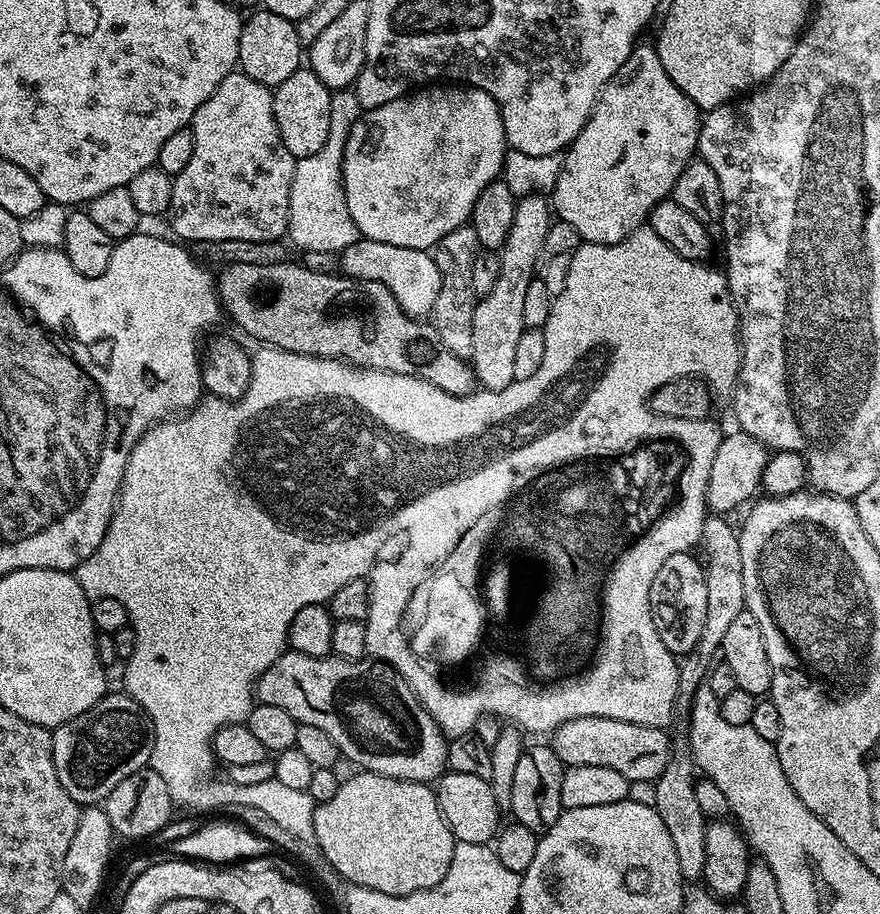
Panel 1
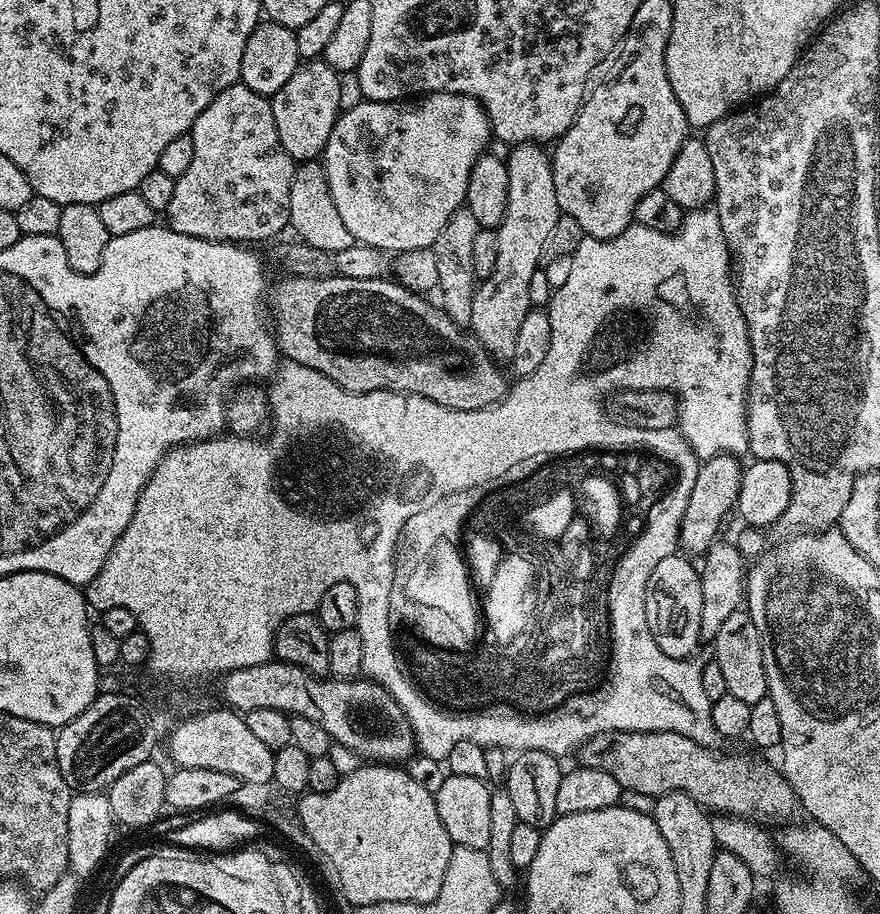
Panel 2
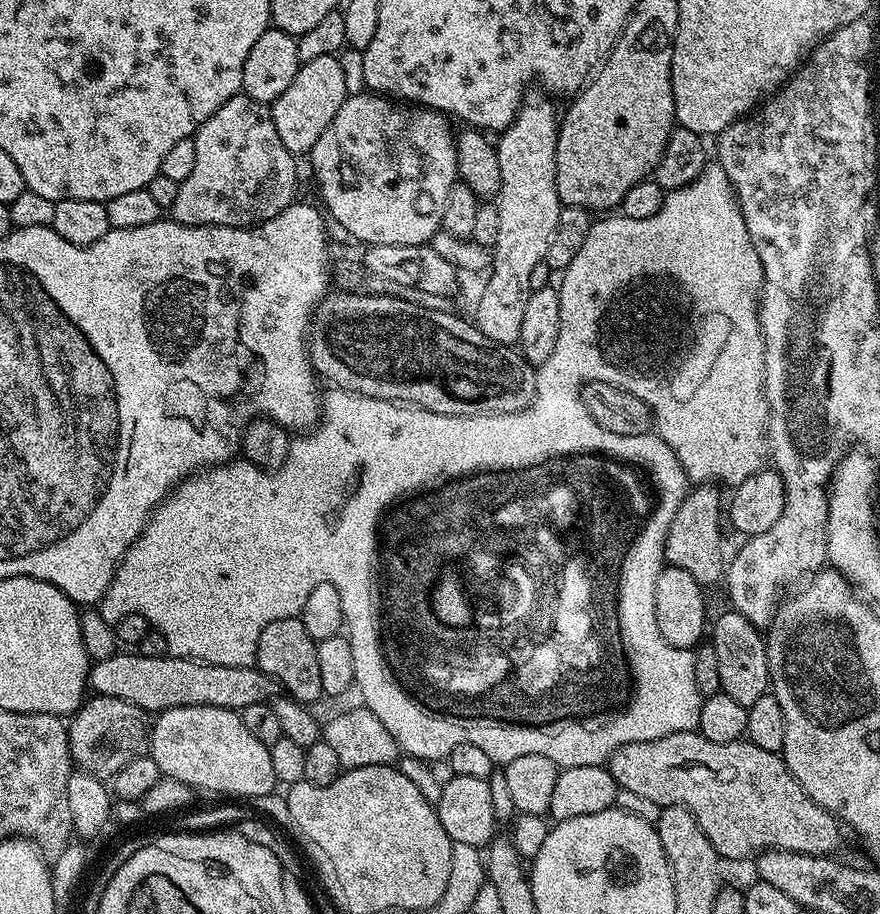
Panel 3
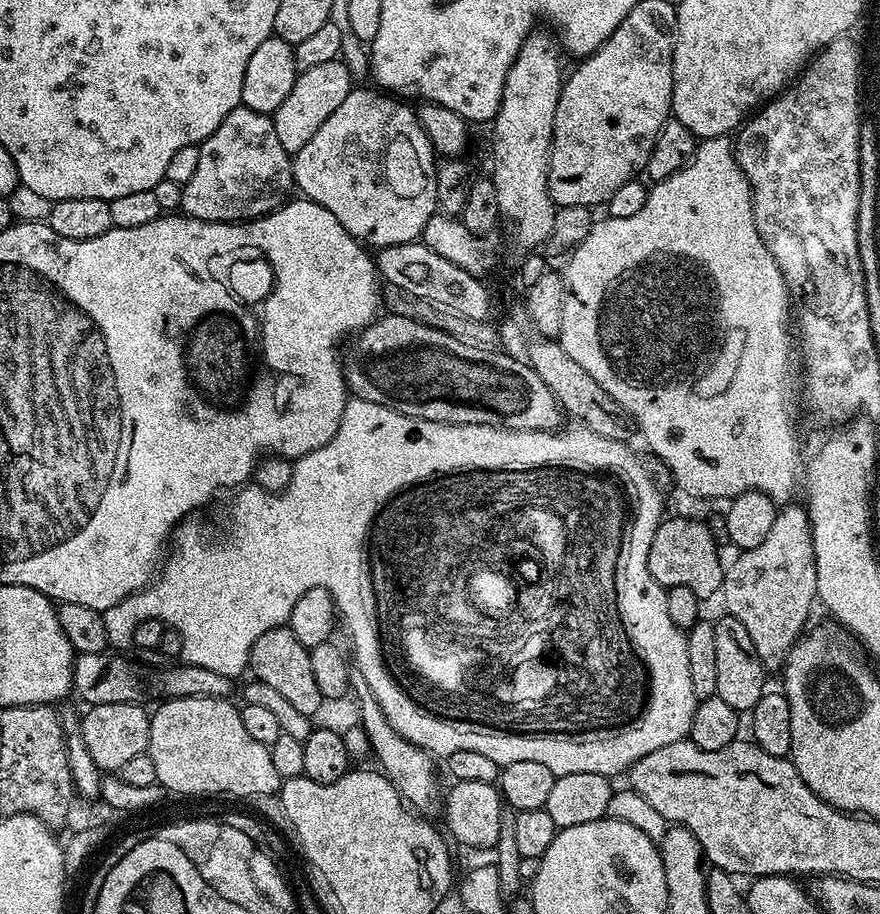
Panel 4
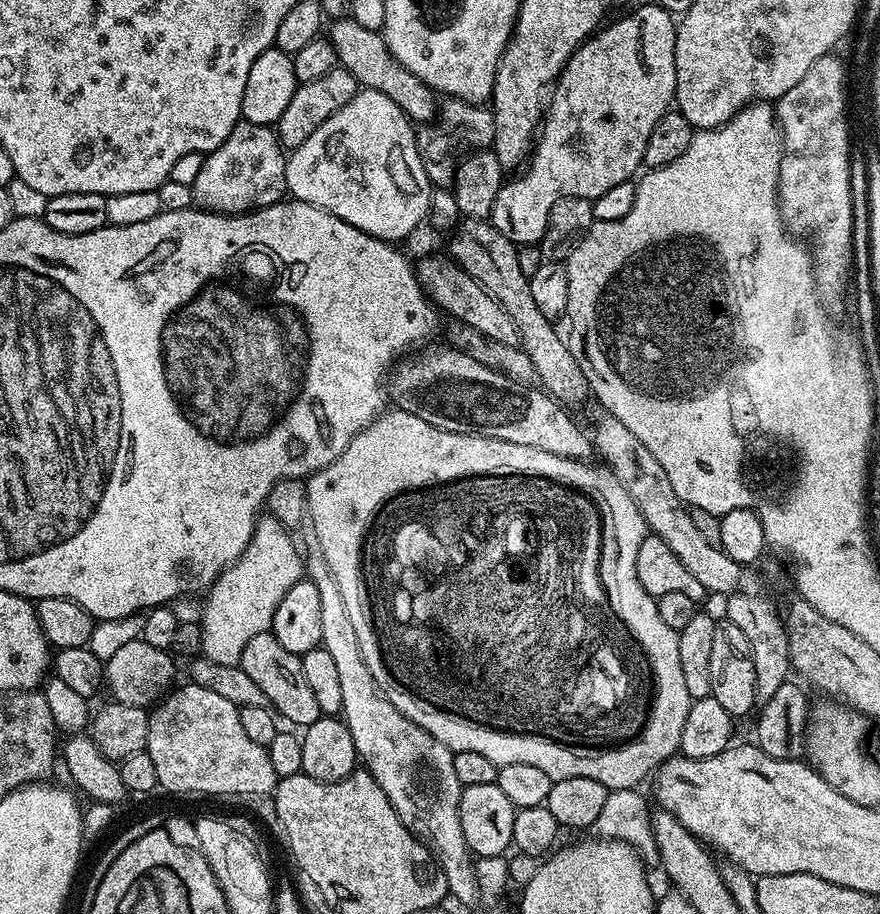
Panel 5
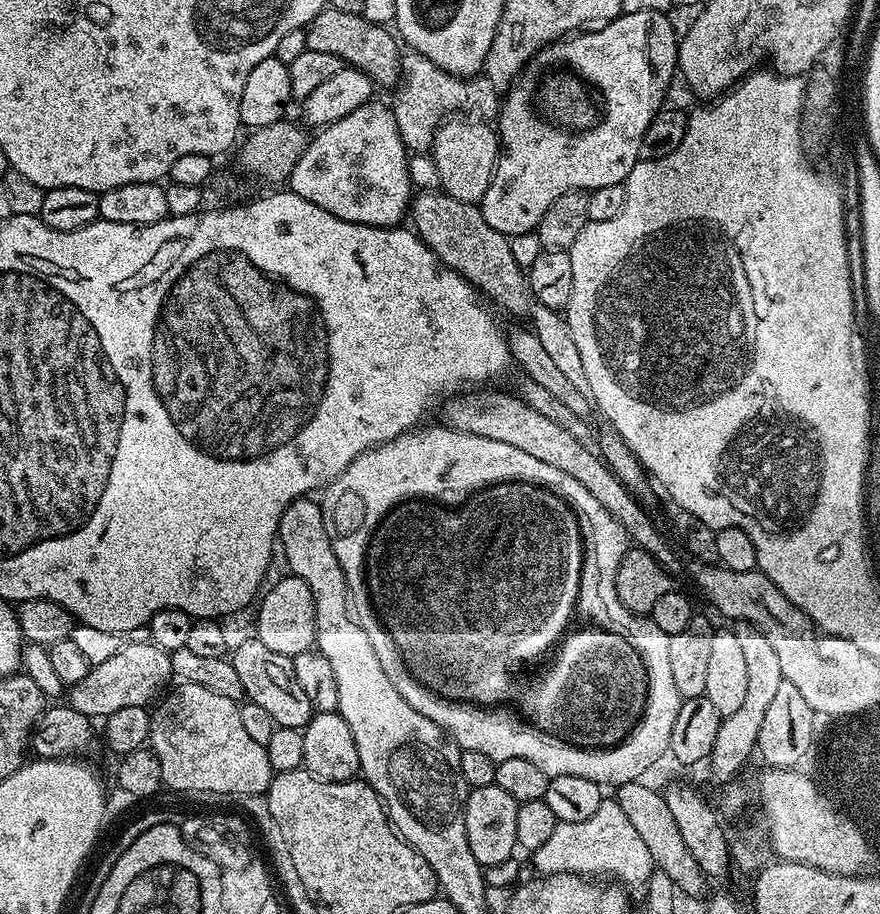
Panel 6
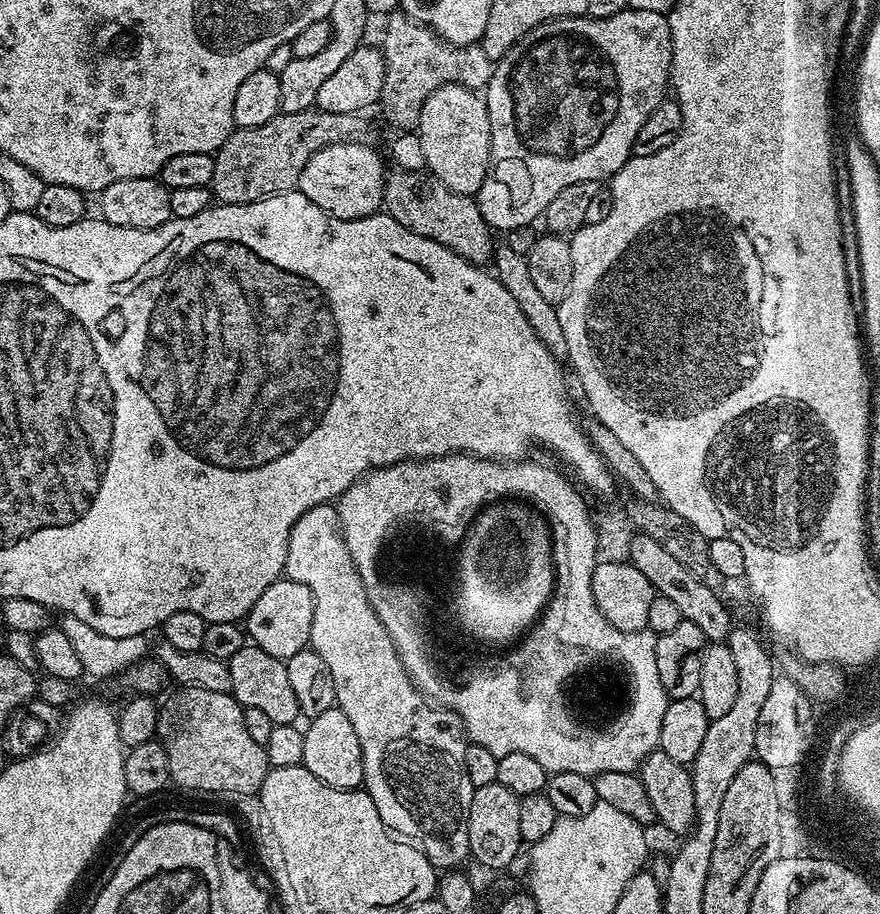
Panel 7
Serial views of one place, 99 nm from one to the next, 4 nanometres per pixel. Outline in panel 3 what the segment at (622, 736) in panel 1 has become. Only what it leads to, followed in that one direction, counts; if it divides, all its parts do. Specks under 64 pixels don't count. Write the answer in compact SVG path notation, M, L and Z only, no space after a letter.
M696 730L666 734L650 742L630 742L622 746L608 757L606 767L623 791L650 798L650 802L659 804L661 808L681 804L690 810L698 826L702 826L710 838L716 853L725 861L744 860L747 856L752 858L769 850L826 856L835 853L840 844L841 825L836 817L815 804L806 790L802 790L784 764L783 755L762 750L762 746L754 746L744 738L734 742L710 742Z

